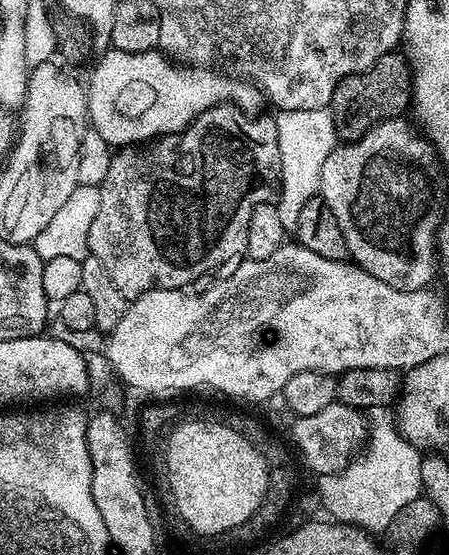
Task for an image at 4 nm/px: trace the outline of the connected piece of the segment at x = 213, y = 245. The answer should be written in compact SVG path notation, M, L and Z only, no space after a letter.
M220 104L217 108L206 110L201 116L194 118L181 132L153 138L135 146L121 147L113 155L110 170L106 170L106 178L99 186L98 218L94 218L94 223L90 226L87 251L94 258L98 258L99 262L102 262L102 266L105 267L111 281L124 296L135 298L155 288L187 289L191 280L206 275L211 268L216 268L219 264L226 263L227 260L233 259L232 261L235 261L245 255L247 228L251 212L259 204L273 203L277 199L280 187L278 130L275 119L271 115L269 117L264 115L243 112L235 104Z

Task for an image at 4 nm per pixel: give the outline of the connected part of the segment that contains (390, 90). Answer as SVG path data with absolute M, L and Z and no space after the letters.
M399 51L387 52L374 66L358 74L344 76L336 84L330 111L341 141L361 140L374 126L389 118L400 118L410 106L412 74L407 59Z

